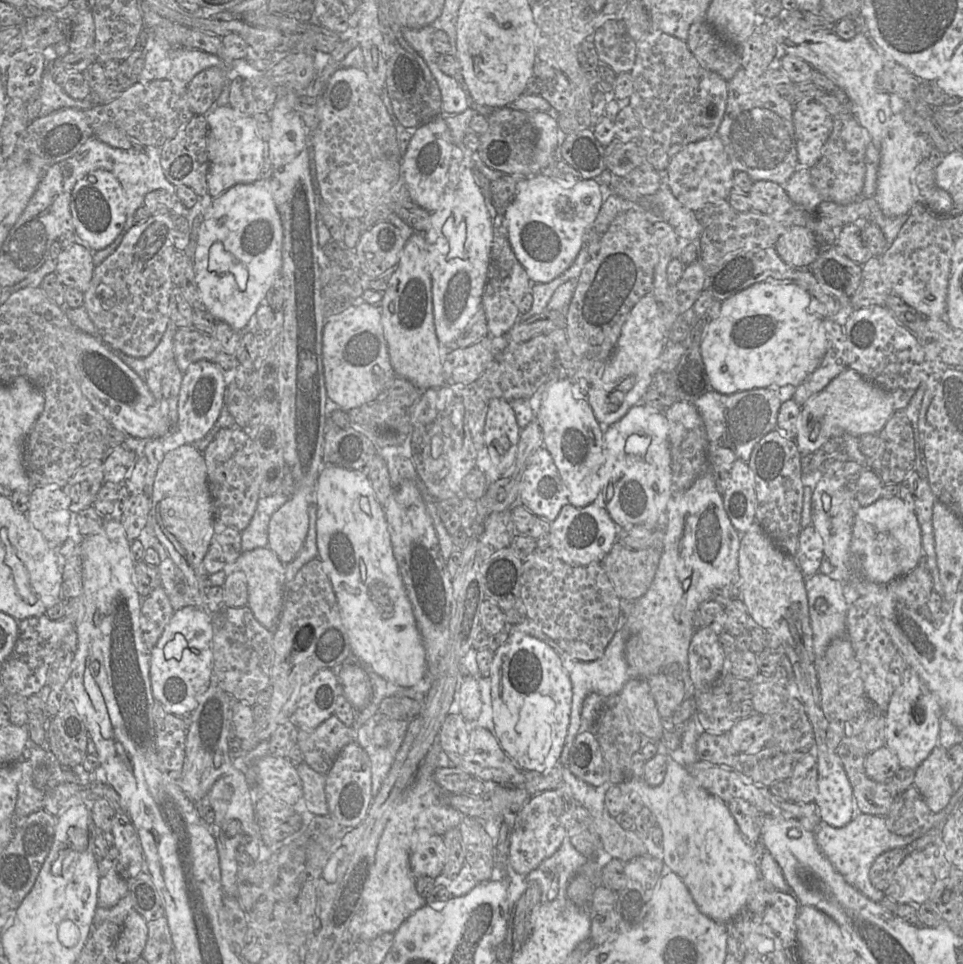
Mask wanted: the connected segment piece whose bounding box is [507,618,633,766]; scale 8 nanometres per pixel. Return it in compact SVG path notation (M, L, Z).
M526 618L523 622L519 624L508 626L507 637L509 637L512 633L528 634L545 642L550 647L552 647L556 651L556 653L560 656L562 665L571 680L573 695L572 695L572 708L570 713L570 723L568 726L568 732L566 735L564 747L560 757L560 764L567 766L567 760L570 753L570 749L572 747L574 739L580 732L582 720L581 711L584 699L590 693L598 693L604 699L619 694L625 683L629 679L633 678L625 658L626 651L625 644L627 643L629 638L629 629L619 627L619 629L616 631L613 638L609 642L608 646L606 647L604 654L599 659L590 662L582 662L569 656L561 647L559 647L559 645L556 642L554 642L554 640L552 640L542 631L540 626L535 621L531 619Z

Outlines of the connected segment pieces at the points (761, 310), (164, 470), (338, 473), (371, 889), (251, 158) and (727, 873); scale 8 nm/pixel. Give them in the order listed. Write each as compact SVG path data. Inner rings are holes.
M766 280L723 300L719 315L708 324L700 344L712 390L723 395L754 388L798 386L818 366L825 353L824 319L811 311L811 299L793 280Z
M183 443L165 452L153 483L148 523L181 572L181 581L189 587L194 606L206 609L205 578L208 573L202 562L213 540L216 523L204 457L194 445Z
M323 464L316 482L318 558L335 592L351 653L393 686L413 687L427 674L424 644L399 572L383 506L363 472Z
M436 739L412 781L394 802L377 845L370 877L364 885L361 907L349 925L357 939L370 943L383 933L395 933L409 916L426 904L424 897L416 890L416 877L410 868L410 853L419 832L443 836L449 830L458 828L465 817L446 803L448 794L441 790L433 777L436 768L451 765Z
M224 105L211 108L205 117L208 123L207 150L210 162L207 175L208 194L215 198L232 186L258 180L266 142L259 136L253 116Z
M667 754L664 781L659 786L650 786L643 778L631 777L627 781L627 799L630 792L636 792L643 805L654 814L663 832L663 863L680 877L699 911L721 923L727 923L738 915L747 902L751 887L761 876L755 848L740 832L728 803L699 786L687 766L677 763L670 754Z

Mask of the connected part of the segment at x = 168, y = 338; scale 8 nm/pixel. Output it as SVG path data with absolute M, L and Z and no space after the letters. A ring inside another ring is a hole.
M170 320L168 326L156 346L156 348L146 357L132 357L123 353L117 353L147 385L153 396L160 402L168 417L173 432L176 431L178 421L178 399L180 393L183 372L178 368L174 355L174 336L178 327Z

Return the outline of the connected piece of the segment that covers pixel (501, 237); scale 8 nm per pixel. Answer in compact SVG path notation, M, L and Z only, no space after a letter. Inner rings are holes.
M498 212L493 221L493 238L488 266L487 281L482 296L488 336L493 339L505 339L506 334L520 317L519 306L526 293L530 292L532 281L526 270L517 260L508 239L506 220L502 212Z

